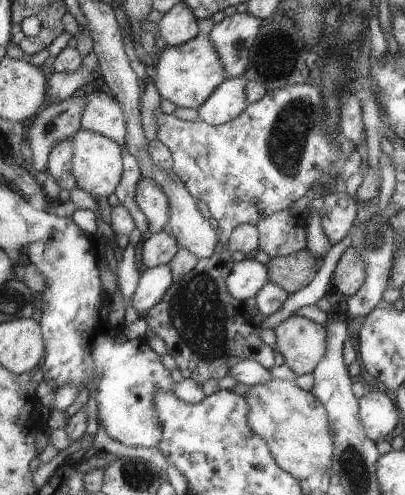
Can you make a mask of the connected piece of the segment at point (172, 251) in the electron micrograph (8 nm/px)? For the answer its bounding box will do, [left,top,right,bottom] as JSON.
[138,230,179,269]

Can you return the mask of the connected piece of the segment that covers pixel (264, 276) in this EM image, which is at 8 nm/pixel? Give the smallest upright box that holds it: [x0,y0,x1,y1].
[227,258,269,301]

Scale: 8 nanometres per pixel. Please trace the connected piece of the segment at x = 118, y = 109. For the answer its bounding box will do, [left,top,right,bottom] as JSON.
[83,91,129,145]

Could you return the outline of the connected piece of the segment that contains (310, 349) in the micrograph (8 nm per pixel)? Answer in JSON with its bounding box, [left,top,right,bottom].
[274,314,327,375]

